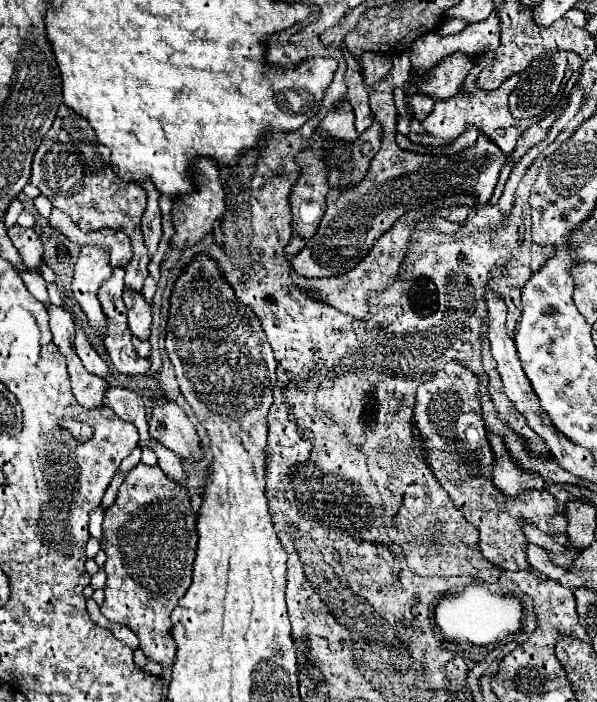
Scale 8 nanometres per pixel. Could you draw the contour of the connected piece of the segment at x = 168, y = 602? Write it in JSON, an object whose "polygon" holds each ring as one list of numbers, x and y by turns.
{"polygon":[[134,467,118,497,104,517,106,537,106,565,108,575,104,593,106,601,100,607,108,621,130,627,138,639,144,655,162,667,172,665,176,643,168,635,172,623,170,613,178,599,186,593,192,579,192,563,198,545,196,517,190,507,188,491,170,481,160,467]]}

